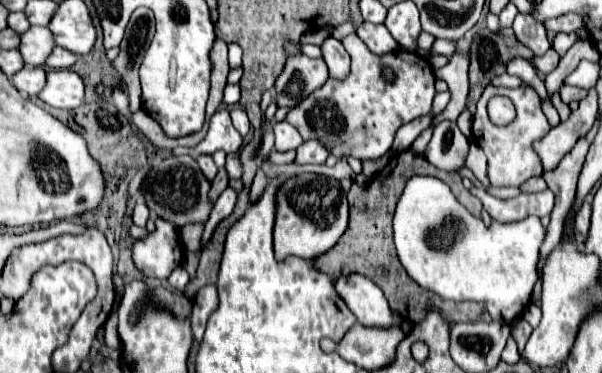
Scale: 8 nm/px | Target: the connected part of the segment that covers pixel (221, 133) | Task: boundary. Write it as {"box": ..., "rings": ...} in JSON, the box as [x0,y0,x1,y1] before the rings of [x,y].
{"box":[183,109,243,159],"rings":[[[219,109],[211,117],[211,127],[209,127],[207,137],[197,147],[183,149],[183,153],[187,153],[193,159],[197,159],[199,155],[213,155],[219,149],[223,149],[225,153],[237,153],[241,149],[241,145],[243,145],[243,137],[233,127],[229,111],[227,109]]]}

